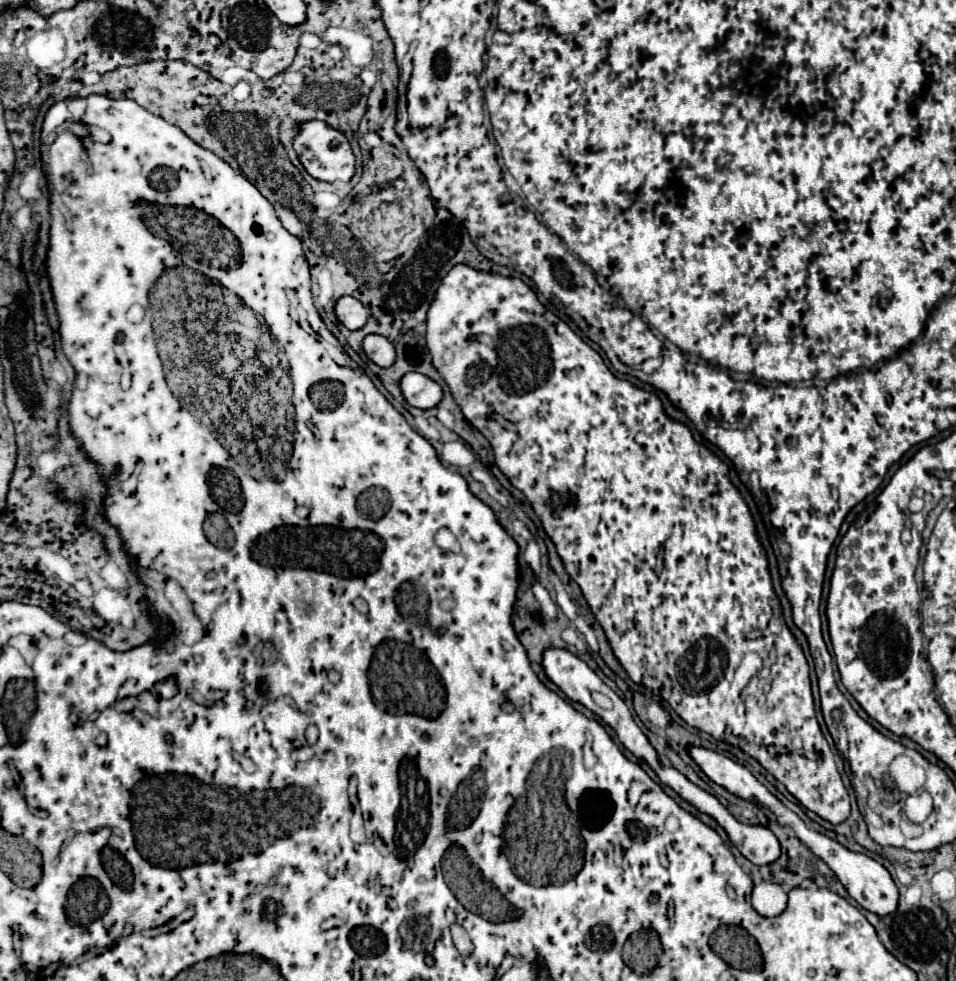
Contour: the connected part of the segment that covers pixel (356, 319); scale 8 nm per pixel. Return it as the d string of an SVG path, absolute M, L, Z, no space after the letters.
M342 296L336 304L336 316L348 330L358 330L368 320L368 310L354 296Z

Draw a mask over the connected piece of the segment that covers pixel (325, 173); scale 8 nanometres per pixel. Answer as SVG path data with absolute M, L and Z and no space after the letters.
M312 120L312 122L304 122L298 130L298 136L294 140L294 148L298 152L300 162L304 164L306 172L310 176L314 176L316 180L324 180L324 182L350 182L350 178L354 176L354 154L350 150L348 140L344 138L342 132L330 128L328 124L320 122L320 120Z

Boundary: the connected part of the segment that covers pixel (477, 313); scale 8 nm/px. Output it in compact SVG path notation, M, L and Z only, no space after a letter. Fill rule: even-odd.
M466 264L454 266L448 276L442 280L440 288L436 290L436 298L430 304L428 310L428 332L426 342L432 354L432 364L440 372L440 376L446 380L456 404L460 406L462 414L468 418L472 426L476 426L492 444L494 458L498 468L508 476L512 486L522 490L526 498L530 500L532 508L536 510L536 516L540 518L546 534L556 544L556 550L566 566L566 572L572 576L572 580L582 588L582 594L586 602L590 604L596 620L602 624L612 650L628 676L636 682L652 690L656 696L664 698L676 714L690 724L692 728L698 728L702 732L712 734L716 740L728 742L732 746L738 746L748 756L756 758L778 782L782 782L788 792L804 804L808 810L816 812L820 818L840 824L850 816L850 798L842 784L841 774L836 768L834 754L822 736L822 730L818 726L816 714L814 714L814 700L810 690L810 668L806 664L804 652L798 646L792 632L786 628L780 612L780 602L772 588L772 578L768 572L768 560L762 544L758 542L754 520L748 512L746 502L742 500L740 492L732 486L728 478L728 466L716 458L708 448L698 444L690 430L684 424L678 424L670 420L664 414L664 408L656 394L650 394L646 390L640 390L632 386L626 380L618 380L604 364L600 354L594 354L594 350L582 342L566 322L562 322L558 316L548 312L536 298L536 294L520 280L520 278L502 278L498 274L490 272L478 272ZM770 650L776 654L776 664L770 668L770 690L764 694L764 706L756 702L748 702L744 706L744 712L738 710L738 706L728 702L726 690L734 678L734 670L738 668L740 660L748 652L760 652L764 658Z

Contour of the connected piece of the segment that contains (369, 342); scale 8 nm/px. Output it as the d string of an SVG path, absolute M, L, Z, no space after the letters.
M368 334L364 338L364 352L380 368L390 368L396 360L394 344L380 334Z

